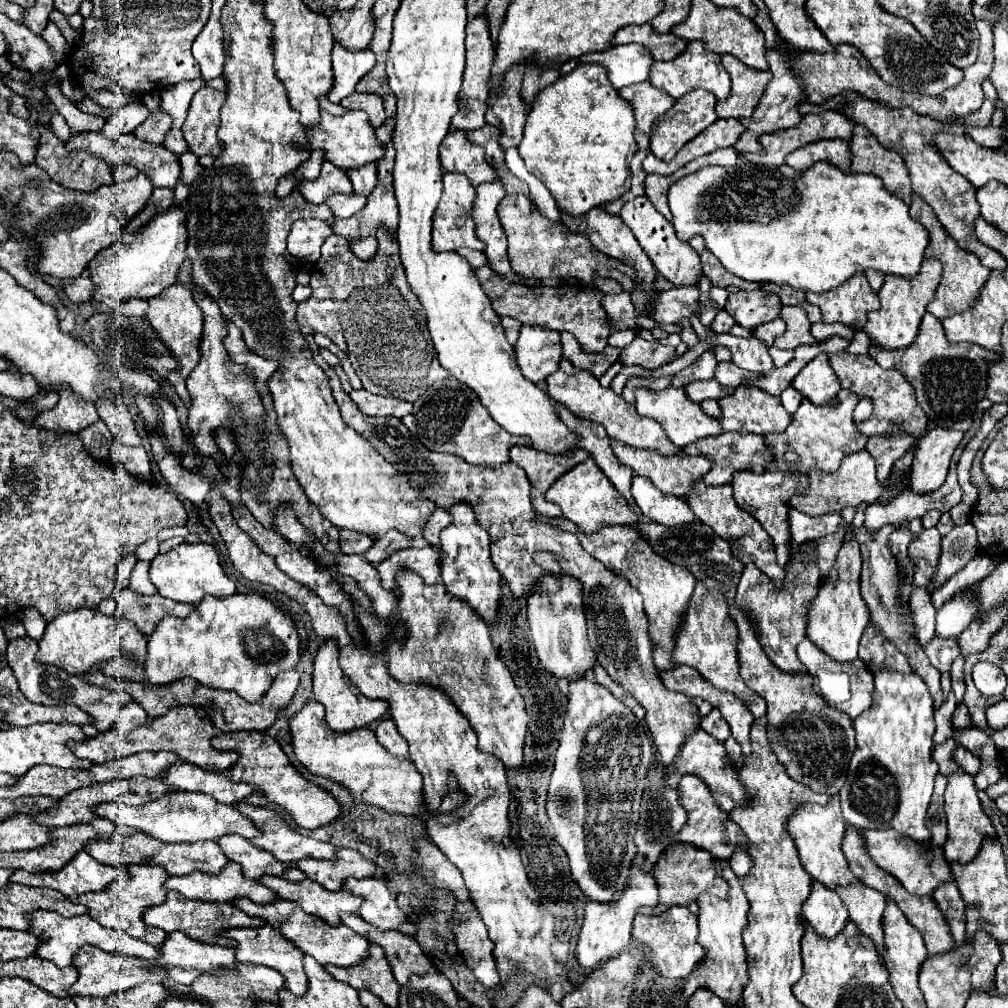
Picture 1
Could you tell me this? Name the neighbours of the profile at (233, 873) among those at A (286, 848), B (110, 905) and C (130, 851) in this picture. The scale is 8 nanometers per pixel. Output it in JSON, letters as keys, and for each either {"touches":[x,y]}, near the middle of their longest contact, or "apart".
{"A":"apart","B":{"touches":[164,883]},"C":{"touches":[201,871]}}

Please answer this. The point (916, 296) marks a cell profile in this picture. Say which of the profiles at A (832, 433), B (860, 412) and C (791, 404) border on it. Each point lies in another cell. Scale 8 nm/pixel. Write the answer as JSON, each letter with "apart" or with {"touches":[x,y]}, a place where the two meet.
{"A":"apart","B":"apart","C":"apart"}

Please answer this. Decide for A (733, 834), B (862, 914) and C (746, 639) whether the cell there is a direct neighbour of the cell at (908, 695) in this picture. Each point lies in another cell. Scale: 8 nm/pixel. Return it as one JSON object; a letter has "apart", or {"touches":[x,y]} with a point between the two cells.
{"A":"apart","B":{"touches":[841,811]},"C":{"touches":[850,756]}}

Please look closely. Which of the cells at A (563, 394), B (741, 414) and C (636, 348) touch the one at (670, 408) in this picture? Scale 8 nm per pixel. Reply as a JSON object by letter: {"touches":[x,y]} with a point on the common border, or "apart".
{"A":{"touches":[659,424]},"B":{"touches":[720,424]},"C":"apart"}

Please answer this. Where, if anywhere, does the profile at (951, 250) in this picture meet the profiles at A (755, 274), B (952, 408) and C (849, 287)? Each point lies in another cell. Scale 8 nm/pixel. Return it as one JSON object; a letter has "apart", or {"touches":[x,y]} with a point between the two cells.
{"A":{"touches":[924,227]},"B":{"touches":[933,315]},"C":"apart"}

